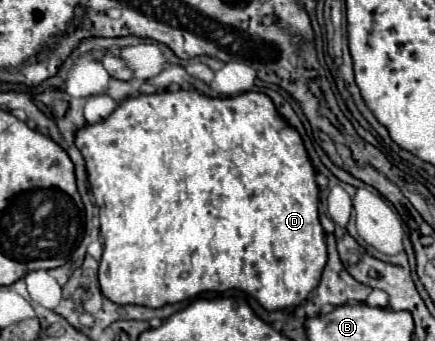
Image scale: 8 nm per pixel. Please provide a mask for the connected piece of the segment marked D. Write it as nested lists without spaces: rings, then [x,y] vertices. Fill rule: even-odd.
[[[162,91],[154,95],[130,97],[108,119],[80,129],[76,133],[76,147],[86,159],[86,171],[96,203],[102,203],[102,209],[98,213],[100,233],[104,237],[104,255],[100,259],[100,285],[102,293],[110,301],[118,305],[134,303],[148,307],[164,307],[194,299],[202,293],[224,293],[230,289],[240,289],[252,295],[266,311],[280,311],[302,305],[308,295],[318,287],[328,255],[324,229],[318,217],[316,173],[310,165],[302,137],[278,115],[268,95],[250,91],[236,97],[210,99],[206,95],[200,95],[198,91]]]

